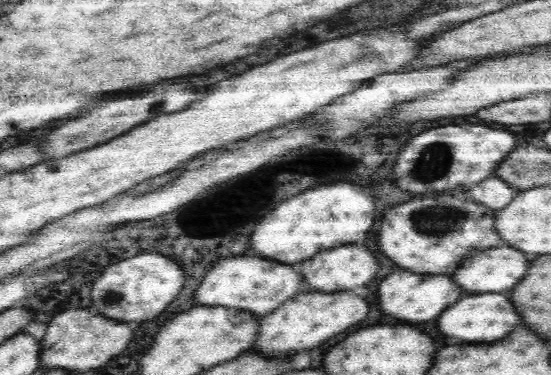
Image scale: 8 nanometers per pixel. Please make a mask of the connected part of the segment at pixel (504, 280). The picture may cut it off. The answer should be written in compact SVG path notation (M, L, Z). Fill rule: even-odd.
M494 246L486 250L478 250L468 258L464 258L462 264L451 276L462 290L468 290L468 292L502 292L502 290L514 288L528 272L528 266L530 266L530 260L526 258L524 252L514 250L510 246Z

